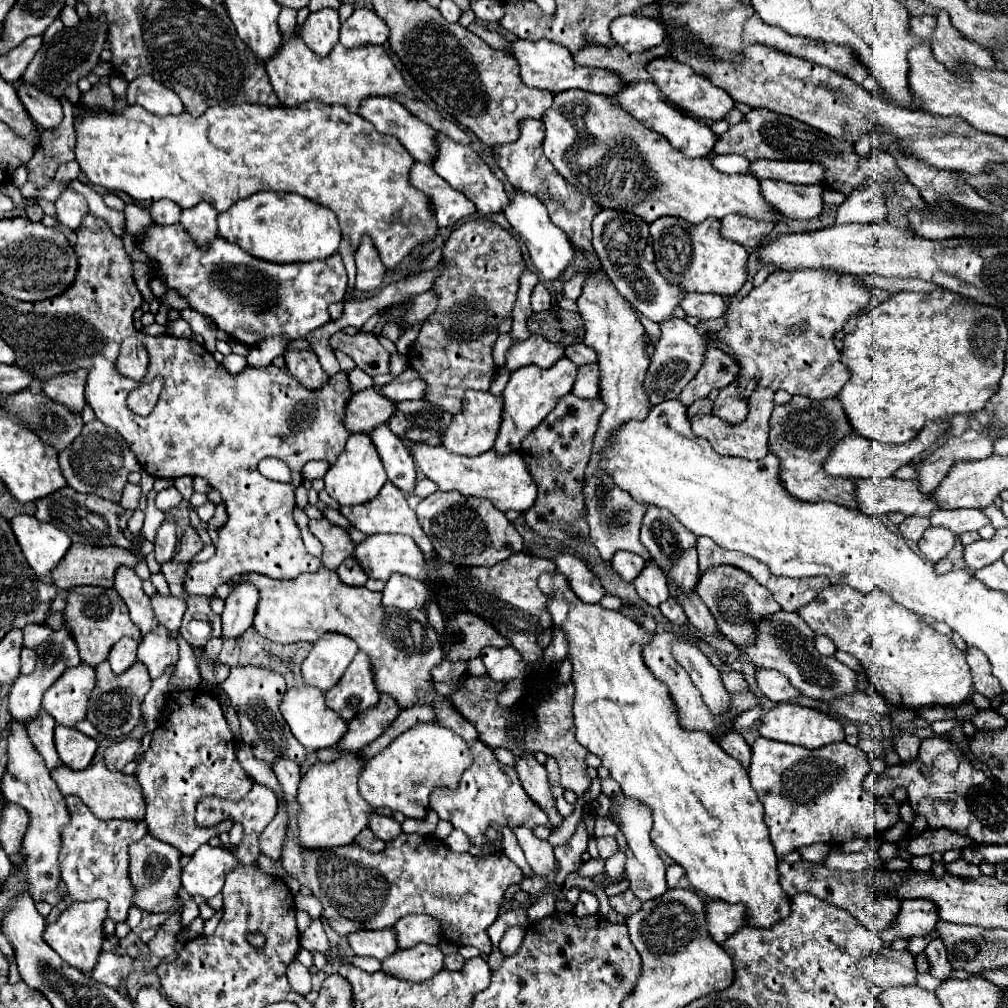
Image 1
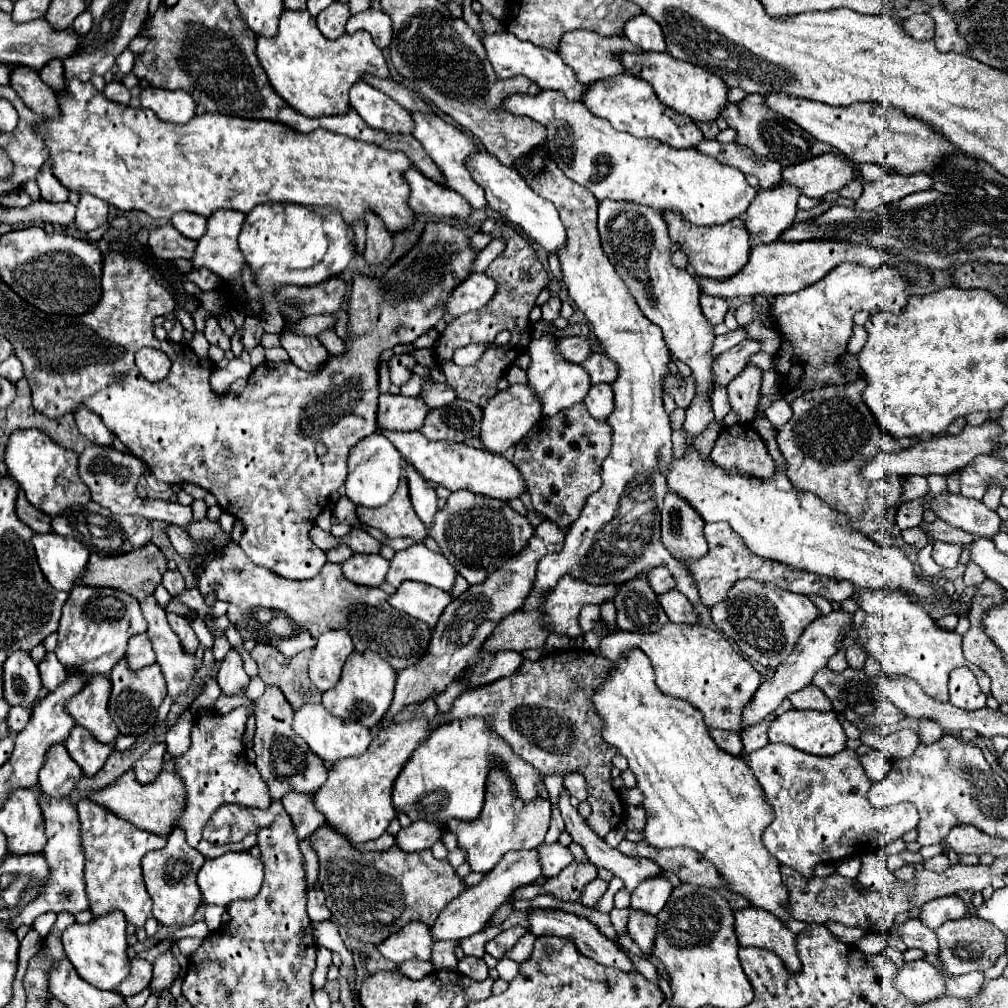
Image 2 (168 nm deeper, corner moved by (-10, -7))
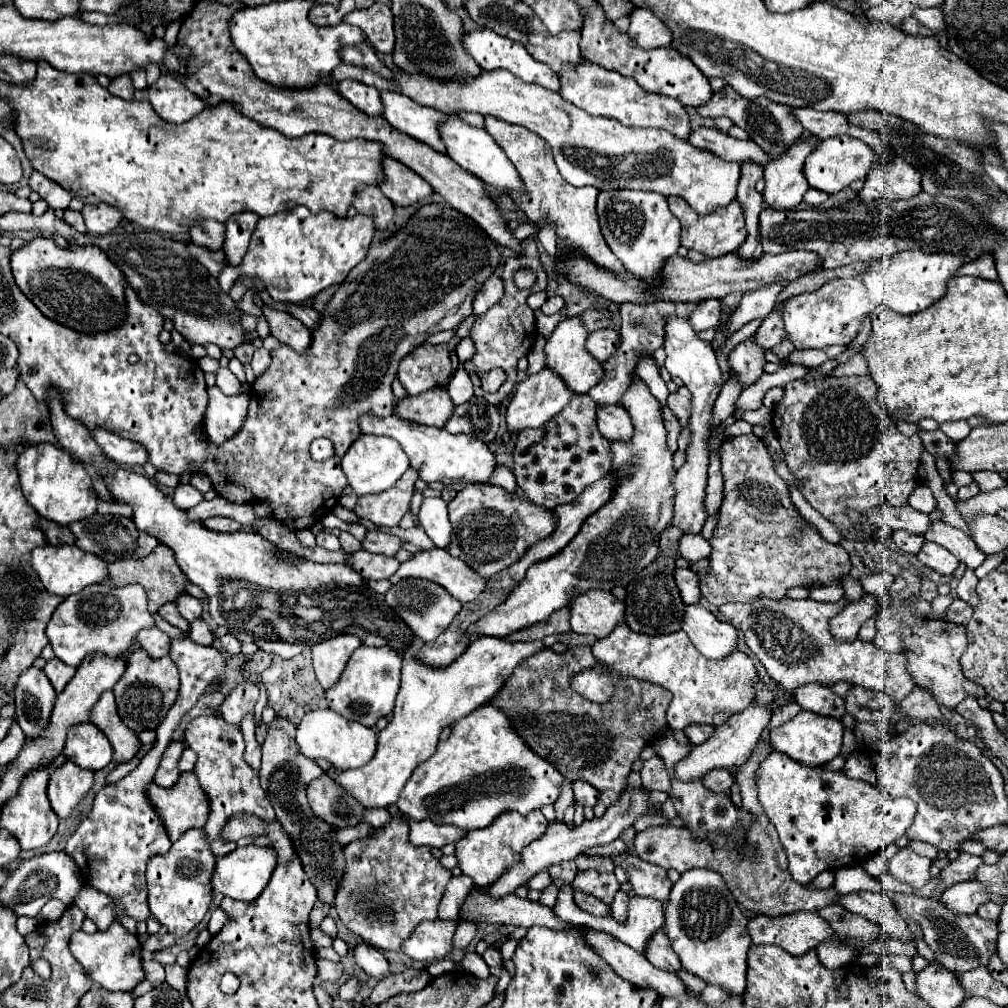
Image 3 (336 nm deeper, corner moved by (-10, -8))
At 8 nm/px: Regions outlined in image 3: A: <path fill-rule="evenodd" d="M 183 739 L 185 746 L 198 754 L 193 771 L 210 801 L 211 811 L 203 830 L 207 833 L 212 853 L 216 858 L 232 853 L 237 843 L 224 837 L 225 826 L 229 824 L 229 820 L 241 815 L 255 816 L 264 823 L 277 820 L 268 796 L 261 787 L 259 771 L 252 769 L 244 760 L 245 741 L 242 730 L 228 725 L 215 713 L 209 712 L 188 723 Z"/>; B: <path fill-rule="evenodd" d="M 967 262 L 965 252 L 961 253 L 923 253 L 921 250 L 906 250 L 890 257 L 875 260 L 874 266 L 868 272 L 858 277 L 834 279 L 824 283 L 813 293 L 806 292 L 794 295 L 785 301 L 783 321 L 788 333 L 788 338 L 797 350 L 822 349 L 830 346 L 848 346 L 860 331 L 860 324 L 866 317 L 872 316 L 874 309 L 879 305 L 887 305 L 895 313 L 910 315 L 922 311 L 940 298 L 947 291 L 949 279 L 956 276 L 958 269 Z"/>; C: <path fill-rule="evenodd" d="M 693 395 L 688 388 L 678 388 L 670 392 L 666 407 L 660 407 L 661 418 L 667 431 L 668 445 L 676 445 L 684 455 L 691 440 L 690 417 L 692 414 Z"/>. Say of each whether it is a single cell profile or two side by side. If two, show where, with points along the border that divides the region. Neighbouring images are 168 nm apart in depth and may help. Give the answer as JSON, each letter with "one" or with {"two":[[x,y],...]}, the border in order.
{"A":"one","B":"one","C":{"two":[[667,405],[680,426],[677,439]]}}

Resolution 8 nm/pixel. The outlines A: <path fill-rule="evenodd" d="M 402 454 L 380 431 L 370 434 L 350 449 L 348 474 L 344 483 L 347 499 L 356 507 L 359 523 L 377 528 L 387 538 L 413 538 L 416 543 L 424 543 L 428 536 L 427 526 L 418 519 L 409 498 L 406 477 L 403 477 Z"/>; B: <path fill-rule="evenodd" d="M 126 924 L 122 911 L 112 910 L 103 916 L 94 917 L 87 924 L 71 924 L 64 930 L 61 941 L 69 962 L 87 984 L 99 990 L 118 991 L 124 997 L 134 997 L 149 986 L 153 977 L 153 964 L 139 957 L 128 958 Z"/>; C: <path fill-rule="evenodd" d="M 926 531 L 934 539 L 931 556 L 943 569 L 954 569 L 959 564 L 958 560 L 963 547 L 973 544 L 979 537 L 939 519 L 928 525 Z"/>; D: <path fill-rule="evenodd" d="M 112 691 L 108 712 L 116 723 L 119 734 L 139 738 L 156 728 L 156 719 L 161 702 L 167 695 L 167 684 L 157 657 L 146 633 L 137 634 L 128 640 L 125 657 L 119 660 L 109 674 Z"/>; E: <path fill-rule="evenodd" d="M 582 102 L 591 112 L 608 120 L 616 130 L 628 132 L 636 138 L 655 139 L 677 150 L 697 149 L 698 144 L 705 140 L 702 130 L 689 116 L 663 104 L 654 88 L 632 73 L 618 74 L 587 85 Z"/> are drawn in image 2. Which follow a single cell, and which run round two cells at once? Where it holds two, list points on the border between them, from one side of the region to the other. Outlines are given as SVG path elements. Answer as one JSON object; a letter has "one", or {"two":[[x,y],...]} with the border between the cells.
{"A":{"two":[[402,476],[393,494],[385,503],[375,507],[356,507]]},"B":{"two":[[129,959],[128,973],[115,990]]},"C":{"two":[[934,541],[958,543],[962,547]]},"D":{"two":[[125,657],[127,667],[130,670],[140,669],[146,665],[156,663]]},"E":"one"}

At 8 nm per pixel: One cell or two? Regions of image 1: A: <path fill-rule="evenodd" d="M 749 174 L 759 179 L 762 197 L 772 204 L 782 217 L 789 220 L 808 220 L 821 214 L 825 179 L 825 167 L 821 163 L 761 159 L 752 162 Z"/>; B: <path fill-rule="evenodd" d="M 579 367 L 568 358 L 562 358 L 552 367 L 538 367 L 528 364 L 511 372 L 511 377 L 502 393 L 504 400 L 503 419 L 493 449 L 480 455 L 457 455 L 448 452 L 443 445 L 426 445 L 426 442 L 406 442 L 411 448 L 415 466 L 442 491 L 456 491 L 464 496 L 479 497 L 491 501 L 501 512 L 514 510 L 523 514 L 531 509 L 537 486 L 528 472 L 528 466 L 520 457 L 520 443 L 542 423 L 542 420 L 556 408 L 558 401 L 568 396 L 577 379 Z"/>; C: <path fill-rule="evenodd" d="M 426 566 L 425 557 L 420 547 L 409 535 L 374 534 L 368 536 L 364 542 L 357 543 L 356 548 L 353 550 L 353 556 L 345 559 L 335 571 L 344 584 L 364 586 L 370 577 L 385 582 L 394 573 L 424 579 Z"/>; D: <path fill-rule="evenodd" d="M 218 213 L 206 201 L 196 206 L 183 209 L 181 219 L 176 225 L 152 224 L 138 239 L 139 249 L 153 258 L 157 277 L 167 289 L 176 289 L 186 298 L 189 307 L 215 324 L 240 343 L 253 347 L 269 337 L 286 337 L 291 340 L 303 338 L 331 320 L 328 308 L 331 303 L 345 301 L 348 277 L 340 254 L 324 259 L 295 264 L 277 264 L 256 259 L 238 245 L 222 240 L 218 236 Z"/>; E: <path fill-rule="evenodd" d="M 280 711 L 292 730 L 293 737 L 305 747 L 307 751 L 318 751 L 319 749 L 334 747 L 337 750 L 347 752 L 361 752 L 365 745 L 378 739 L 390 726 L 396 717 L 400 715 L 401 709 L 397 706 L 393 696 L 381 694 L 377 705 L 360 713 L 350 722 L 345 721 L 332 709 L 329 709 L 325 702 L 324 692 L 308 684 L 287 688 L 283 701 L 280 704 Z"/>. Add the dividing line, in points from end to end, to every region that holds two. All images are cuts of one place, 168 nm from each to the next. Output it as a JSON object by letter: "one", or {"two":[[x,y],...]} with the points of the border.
{"A":{"two":[[759,180],[772,178],[796,184],[820,183],[822,185]]},"B":{"two":[[493,449],[499,453],[517,452]]},"C":{"two":[[352,556],[357,560],[368,577]]},"D":{"two":[[178,222],[199,245],[208,243],[219,236]]},"E":{"two":[[348,722],[347,729],[337,742],[336,747]]}}

